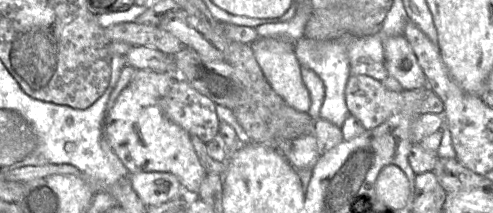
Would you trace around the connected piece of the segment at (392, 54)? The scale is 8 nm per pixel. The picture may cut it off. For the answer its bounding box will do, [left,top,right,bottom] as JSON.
[383,35,428,90]

